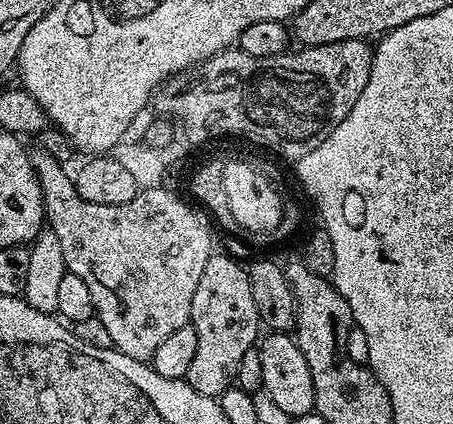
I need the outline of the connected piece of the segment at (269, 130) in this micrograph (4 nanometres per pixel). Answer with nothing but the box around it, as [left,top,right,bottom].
[151,39,374,160]

